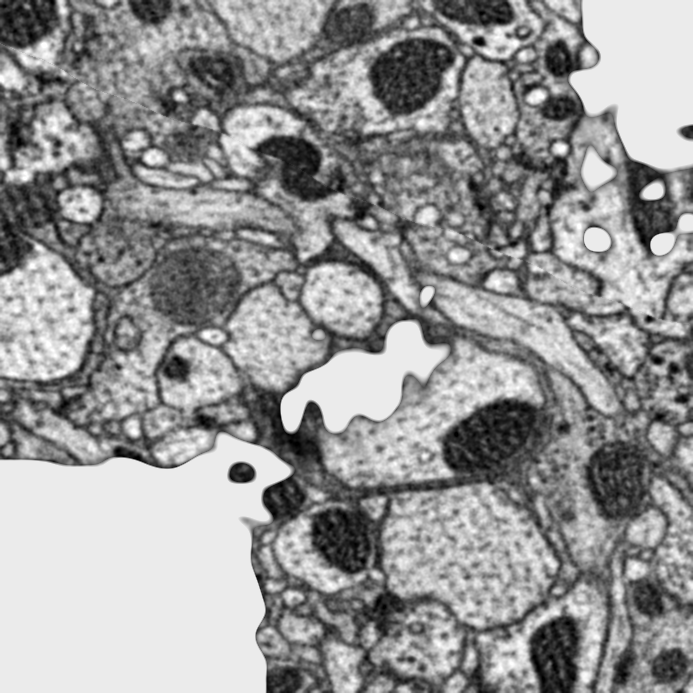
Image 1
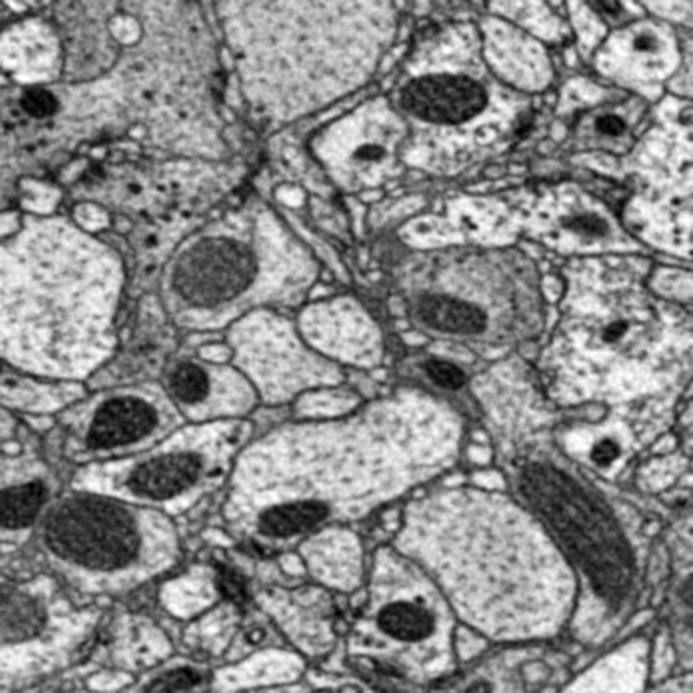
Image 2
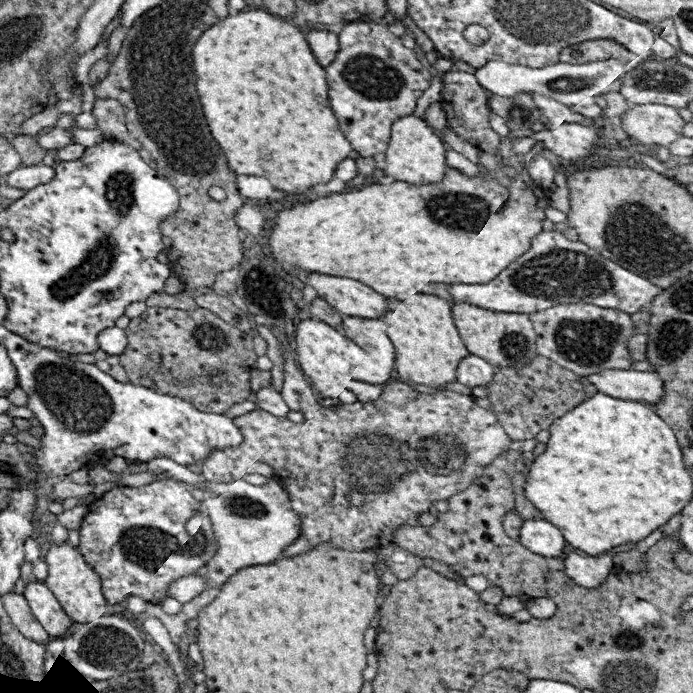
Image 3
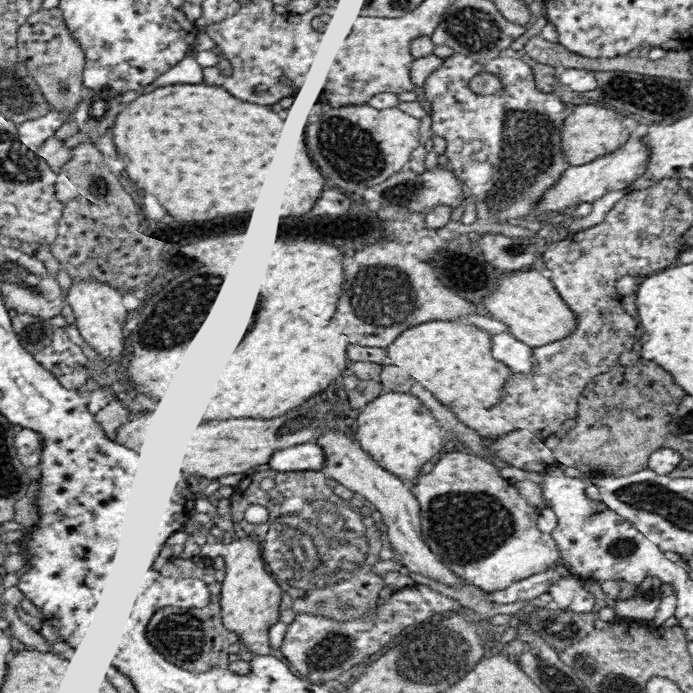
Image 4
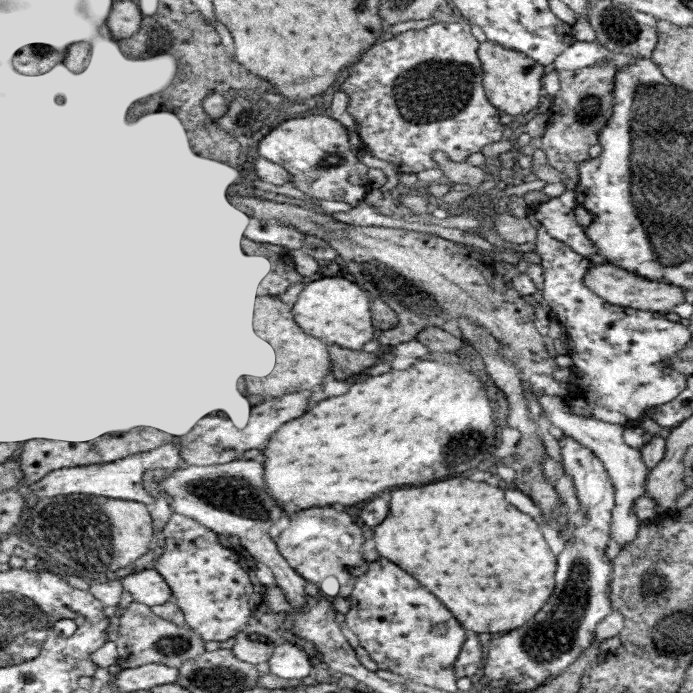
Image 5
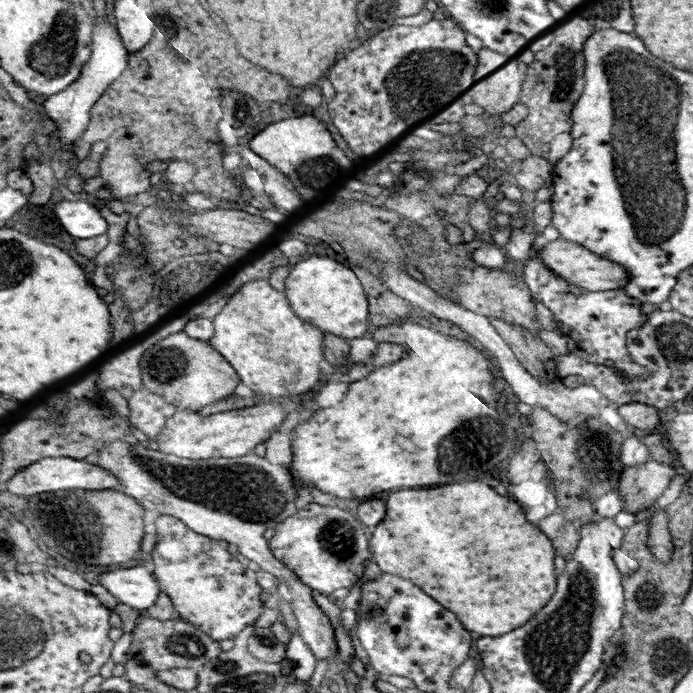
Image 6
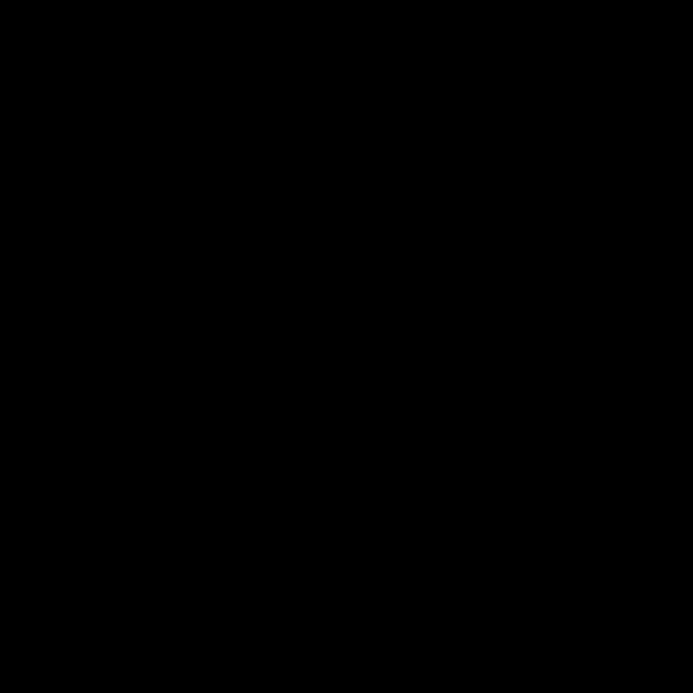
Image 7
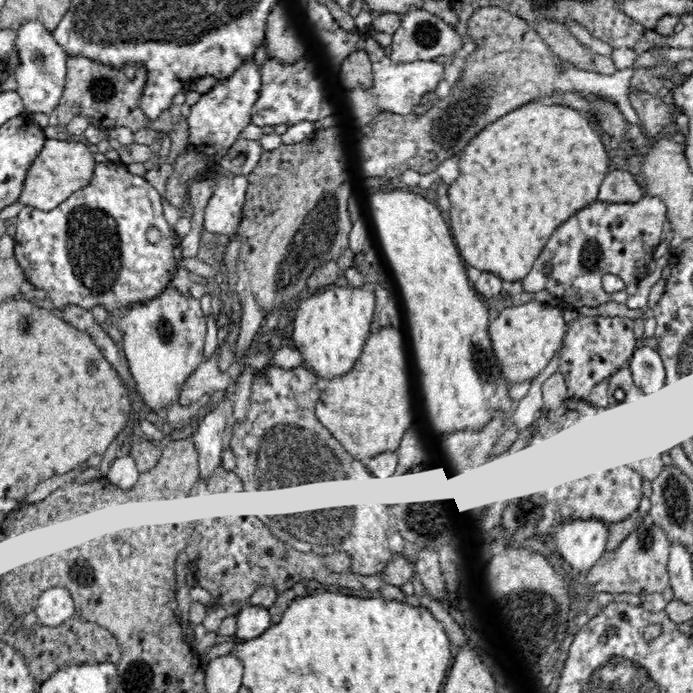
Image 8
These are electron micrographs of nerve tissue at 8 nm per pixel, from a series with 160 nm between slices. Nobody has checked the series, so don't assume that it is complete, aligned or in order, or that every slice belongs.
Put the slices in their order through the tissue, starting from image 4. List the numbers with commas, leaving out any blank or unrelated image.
4, 1, 6, 5, 8, 2, 3

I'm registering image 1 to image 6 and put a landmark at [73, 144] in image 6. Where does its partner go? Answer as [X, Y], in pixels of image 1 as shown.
[73, 131]

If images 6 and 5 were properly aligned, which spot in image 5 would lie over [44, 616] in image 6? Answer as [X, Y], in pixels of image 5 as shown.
[41, 614]

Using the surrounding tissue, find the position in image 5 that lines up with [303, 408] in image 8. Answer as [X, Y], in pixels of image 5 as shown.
[269, 288]

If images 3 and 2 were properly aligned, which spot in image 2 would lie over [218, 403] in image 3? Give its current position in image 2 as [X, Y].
[443, 263]

